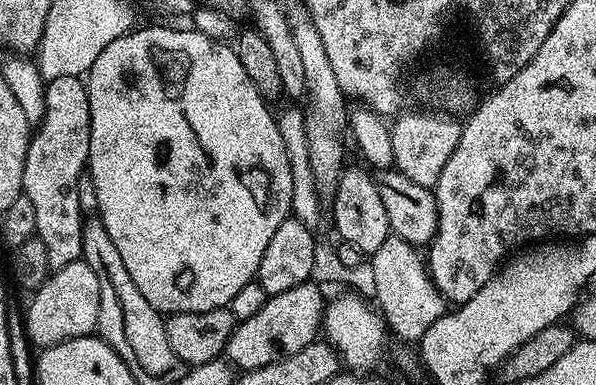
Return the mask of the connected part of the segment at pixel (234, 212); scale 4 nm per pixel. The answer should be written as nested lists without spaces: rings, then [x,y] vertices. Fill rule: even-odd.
[[[145,26],[134,28],[129,33],[111,40],[103,52],[95,59],[95,64],[91,64],[87,75],[87,85],[89,88],[89,107],[91,108],[91,140],[89,141],[89,160],[87,163],[87,173],[94,181],[95,193],[98,196],[97,214],[101,222],[107,228],[107,236],[111,236],[111,244],[115,244],[115,249],[119,251],[119,256],[130,274],[131,280],[135,280],[135,288],[143,292],[143,297],[147,299],[147,304],[151,308],[160,310],[162,315],[182,314],[183,312],[211,312],[215,308],[226,308],[231,299],[243,288],[243,284],[254,281],[259,268],[259,260],[263,260],[263,251],[267,249],[267,243],[271,240],[271,235],[279,229],[279,224],[283,224],[285,218],[290,217],[293,205],[291,204],[291,192],[293,191],[293,181],[291,180],[291,160],[287,160],[287,148],[283,144],[283,136],[279,136],[277,118],[269,111],[270,103],[258,92],[255,84],[251,84],[251,76],[243,69],[243,64],[239,64],[239,56],[232,45],[224,46],[225,42],[216,38],[209,38],[205,34],[194,28],[188,30],[172,30],[169,26]]]

